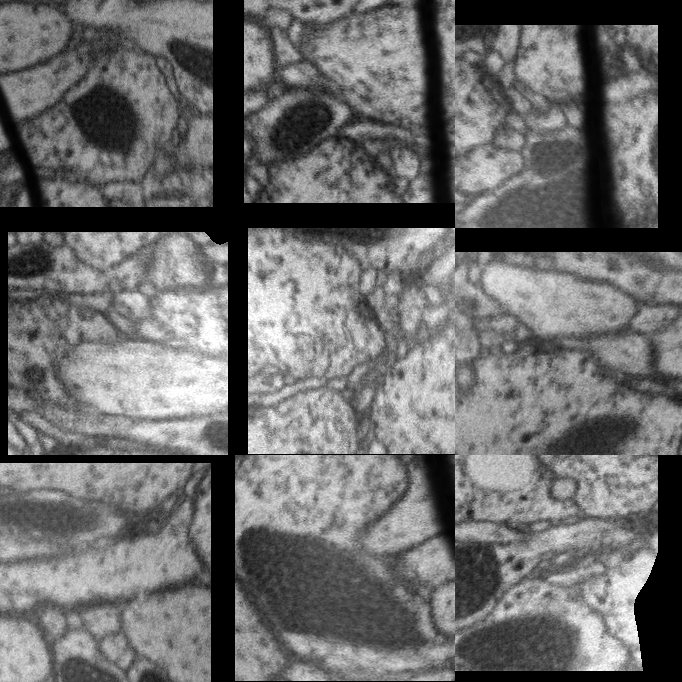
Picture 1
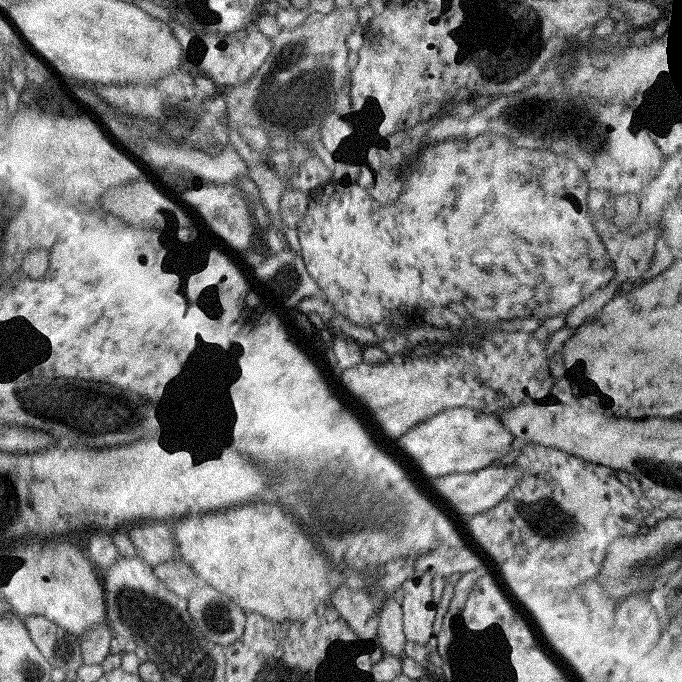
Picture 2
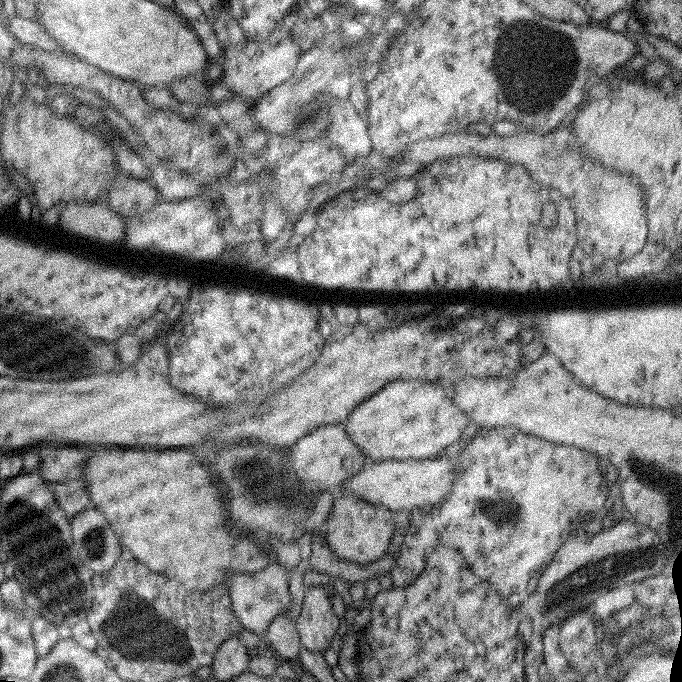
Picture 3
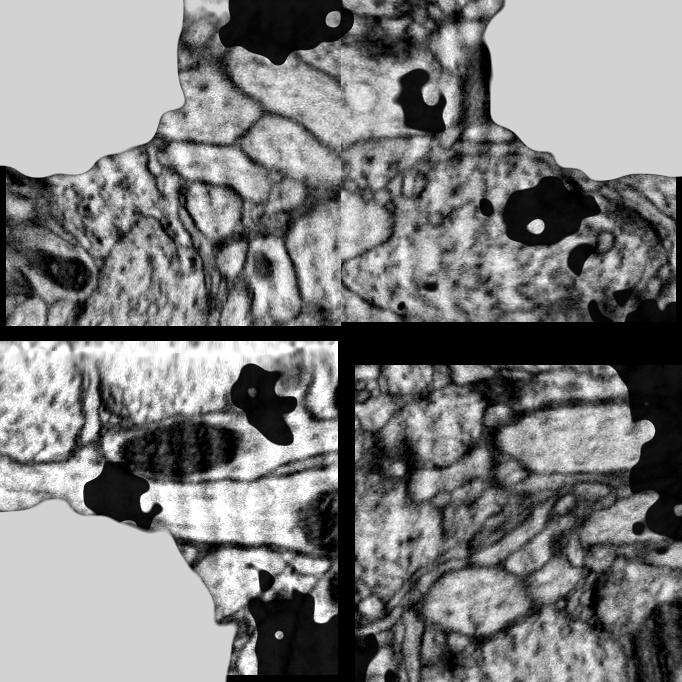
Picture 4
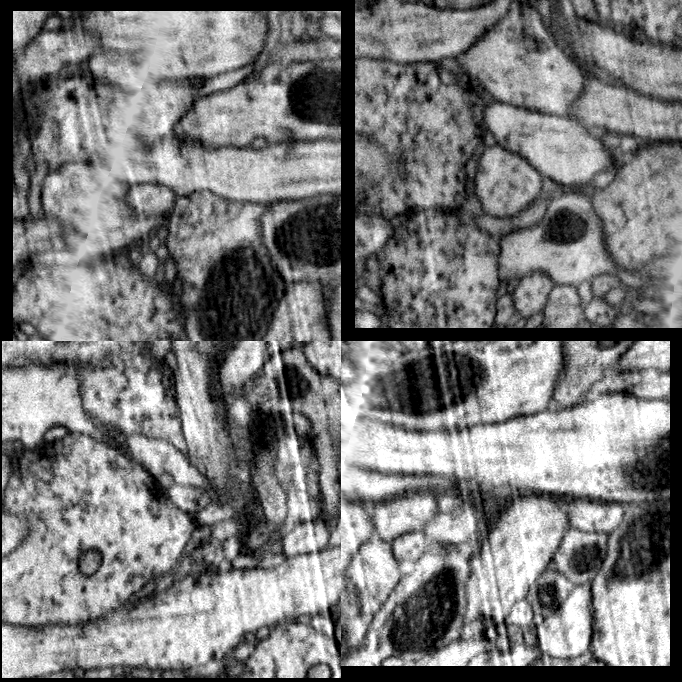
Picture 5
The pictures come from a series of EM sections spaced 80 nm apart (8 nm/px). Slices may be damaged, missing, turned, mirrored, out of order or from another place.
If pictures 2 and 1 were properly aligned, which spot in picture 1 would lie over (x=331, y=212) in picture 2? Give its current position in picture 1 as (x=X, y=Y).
(x=377, y=37)

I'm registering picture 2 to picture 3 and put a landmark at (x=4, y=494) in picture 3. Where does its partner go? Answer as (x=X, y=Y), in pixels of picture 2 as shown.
(x=115, y=589)

